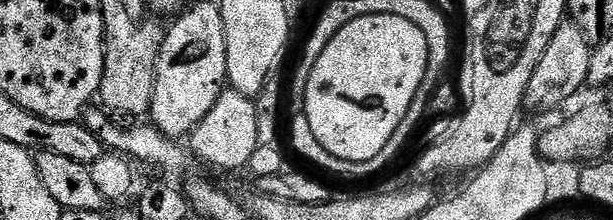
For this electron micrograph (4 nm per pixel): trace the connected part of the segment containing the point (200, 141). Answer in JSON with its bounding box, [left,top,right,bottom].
[189,88,259,171]

